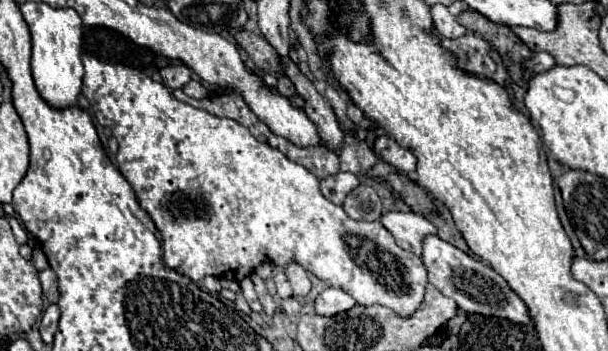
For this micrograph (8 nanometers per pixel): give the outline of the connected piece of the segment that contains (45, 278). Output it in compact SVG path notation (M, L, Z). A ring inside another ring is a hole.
M45 268L43 272L39 272L39 280L41 280L41 286L43 286L43 294L47 296L47 300L51 304L57 302L59 298L59 292L57 292L57 276L51 268Z

